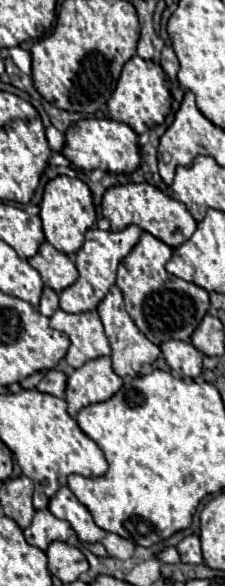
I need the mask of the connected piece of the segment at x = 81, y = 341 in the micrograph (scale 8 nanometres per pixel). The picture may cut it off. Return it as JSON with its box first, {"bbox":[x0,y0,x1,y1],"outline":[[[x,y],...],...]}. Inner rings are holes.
{"bbox":[51,310,111,368],"outline":[[[57,310],[51,316],[51,328],[61,330],[69,336],[71,348],[65,360],[73,368],[81,368],[85,362],[95,360],[99,356],[111,356],[111,346],[97,312],[69,314]]]}

